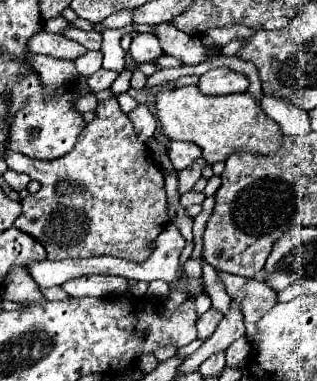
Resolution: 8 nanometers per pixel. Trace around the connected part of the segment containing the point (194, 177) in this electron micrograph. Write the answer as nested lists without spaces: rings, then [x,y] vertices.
[[[199,158],[199,160],[195,160],[195,164],[191,164],[189,168],[179,172],[179,194],[185,194],[193,188],[193,184],[201,178],[201,172],[205,166],[207,166],[207,160]]]

